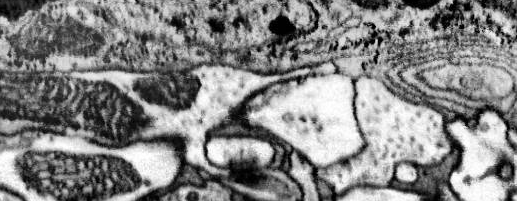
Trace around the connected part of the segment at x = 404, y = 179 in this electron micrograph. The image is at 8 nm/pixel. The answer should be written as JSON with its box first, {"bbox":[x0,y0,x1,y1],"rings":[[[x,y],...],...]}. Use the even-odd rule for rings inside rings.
{"bbox":[396,162,418,184],"rings":[[[400,162],[396,166],[396,180],[402,184],[414,184],[418,180],[418,168],[408,162]]]}

